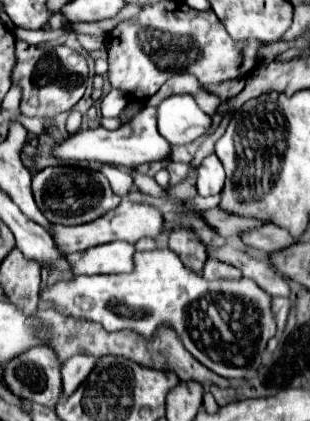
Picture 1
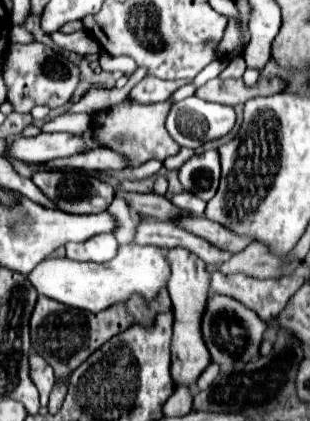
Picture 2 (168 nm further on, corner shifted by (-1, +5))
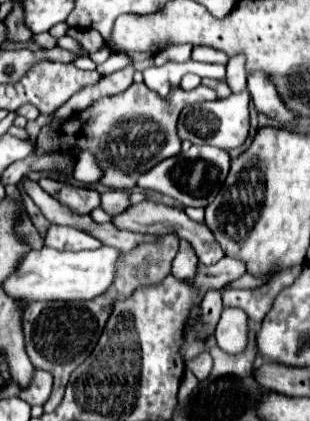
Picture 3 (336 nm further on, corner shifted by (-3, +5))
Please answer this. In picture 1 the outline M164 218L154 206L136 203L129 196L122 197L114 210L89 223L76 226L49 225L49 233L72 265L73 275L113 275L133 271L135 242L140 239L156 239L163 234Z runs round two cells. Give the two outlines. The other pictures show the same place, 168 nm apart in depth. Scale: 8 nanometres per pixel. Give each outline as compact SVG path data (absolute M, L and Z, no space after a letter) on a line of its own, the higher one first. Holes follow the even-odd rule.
M129 196L122 197L120 204L114 210L109 210L104 216L99 216L89 223L76 226L62 226L61 224L49 225L49 233L55 241L55 245L60 249L60 253L68 255L75 252L85 251L101 244L123 241L135 244L137 240L148 238L159 240L159 235L163 234L164 218L161 212L154 206L136 203Z
M123 241L101 244L68 254L73 275L113 275L133 271L135 246Z

